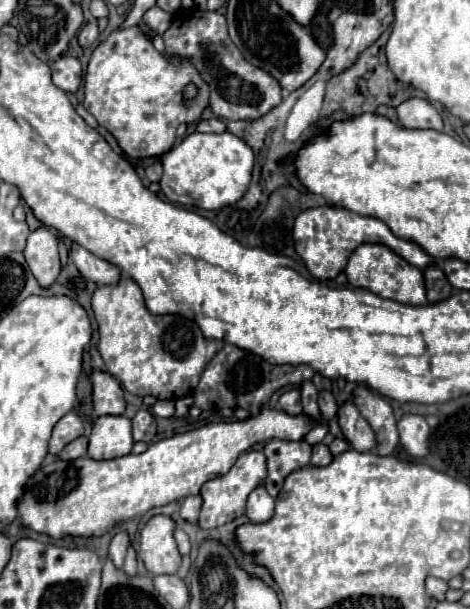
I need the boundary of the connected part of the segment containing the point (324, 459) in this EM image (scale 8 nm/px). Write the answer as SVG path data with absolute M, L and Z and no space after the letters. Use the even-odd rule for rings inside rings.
M317 443L313 445L313 457L311 457L311 465L317 465L317 467L325 467L329 465L333 459L333 455L329 453L329 447L323 445L323 443Z

